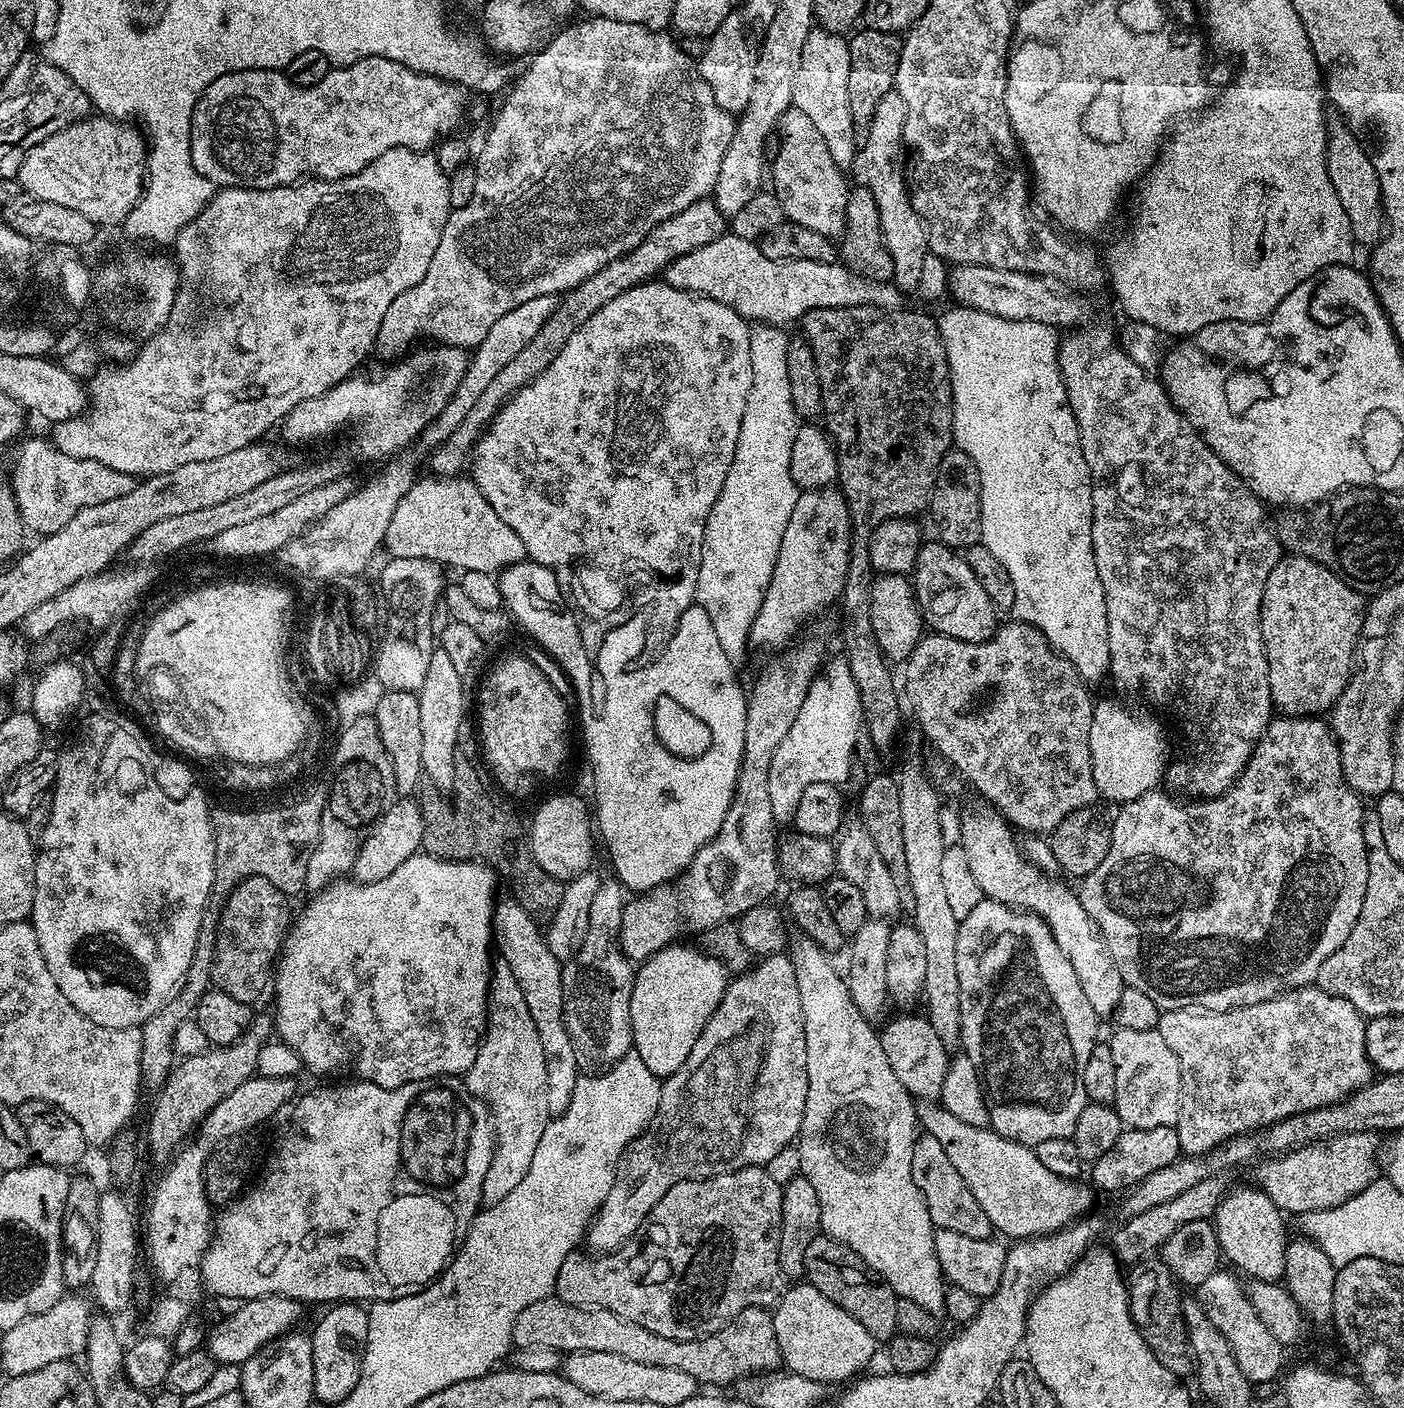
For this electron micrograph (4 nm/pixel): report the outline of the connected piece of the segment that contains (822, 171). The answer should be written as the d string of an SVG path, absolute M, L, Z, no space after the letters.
M795 106L785 112L778 125L778 132L784 137L780 140L780 153L776 160L780 163L780 172L784 175L785 221L807 226L823 236L843 237L846 222L846 202L850 184L844 181L845 173L830 158L830 150L826 150L826 142L822 134L814 127L814 122L802 114Z

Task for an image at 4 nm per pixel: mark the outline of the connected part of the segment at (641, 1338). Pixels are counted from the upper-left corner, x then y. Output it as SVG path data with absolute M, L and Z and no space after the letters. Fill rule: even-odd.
M559 1298L539 1300L522 1314L514 1324L513 1345L517 1348L550 1346L561 1354L570 1352L605 1352L630 1358L630 1362L646 1362L650 1366L674 1366L686 1370L701 1385L735 1385L745 1377L776 1372L781 1367L778 1338L774 1338L772 1312L768 1308L747 1308L725 1328L720 1328L699 1340L667 1340L599 1306L567 1304Z

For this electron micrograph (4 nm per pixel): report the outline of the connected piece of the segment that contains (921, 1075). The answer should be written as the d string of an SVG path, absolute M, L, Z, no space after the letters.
M923 1015L900 1016L889 1022L885 1028L879 1029L882 1050L886 1050L886 1062L890 1062L890 1070L906 1086L906 1090L917 1100L935 1101L946 1082L946 1074L950 1063L950 1050L934 1034L934 1026Z

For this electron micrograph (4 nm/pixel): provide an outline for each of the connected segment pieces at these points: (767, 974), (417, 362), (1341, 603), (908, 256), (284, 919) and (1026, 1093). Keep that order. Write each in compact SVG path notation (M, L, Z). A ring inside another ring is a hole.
M777 954L763 957L759 962L756 962L752 969L750 968L741 971L737 975L741 975L737 980L735 978L729 979L728 986L724 989L722 1002L718 1002L710 1022L706 1022L706 1026L698 1038L698 1042L694 1042L694 1050L690 1050L690 1058L686 1058L686 1062L682 1062L680 1069L663 1081L658 1110L654 1114L654 1118L620 1156L620 1163L616 1165L614 1186L610 1190L610 1194L606 1194L600 1211L594 1217L594 1223L586 1232L586 1244L597 1248L595 1250L597 1253L614 1252L620 1245L628 1241L644 1225L644 1220L650 1214L650 1210L654 1210L654 1206L663 1198L666 1190L670 1190L670 1186L683 1180L714 1176L718 1172L733 1172L739 1168L766 1166L770 1162L770 1158L774 1158L774 1154L778 1154L778 1150L789 1147L799 1137L802 1114L806 1110L808 1079L806 1078L806 1034L802 1022L802 998L798 998L796 967L792 965L787 955Z
M448 344L424 347L428 348L409 351L381 372L370 376L353 374L330 390L298 402L298 406L294 406L294 410L290 410L282 421L285 438L292 444L304 444L307 440L328 436L347 424L358 424L357 454L364 460L380 461L415 444L422 430L426 430L426 426L442 414L454 390L458 390L470 359L465 349L452 348Z
M1291 554L1281 555L1280 561L1274 566L1274 570L1270 570L1270 578L1266 582L1266 590L1262 598L1262 610L1260 611L1260 629L1262 630L1262 638L1264 639L1264 652L1268 655L1268 677L1270 678L1270 694L1272 695L1272 703L1285 716L1301 716L1322 714L1331 709L1335 705L1338 697L1344 692L1344 687L1348 684L1348 679L1352 677L1354 671L1354 657L1358 652L1358 639L1356 635L1364 632L1364 614L1366 611L1366 600L1361 593L1355 592L1345 580L1335 576L1330 569L1322 566L1318 562L1314 562L1305 556L1294 556ZM1276 660L1292 660L1289 664L1279 664Z
M888 92L886 98L882 98L882 102L878 102L878 107L874 109L874 118L870 118L870 130L859 149L858 164L859 167L864 167L864 176L868 179L865 180L866 186L874 194L874 202L878 202L878 218L882 222L886 250L890 250L890 258L894 262L892 280L901 292L912 294L918 286L922 262L930 253L928 232L922 218L914 210L912 197L908 194L906 172L902 167L905 126L906 102L899 92Z
M257 876L243 880L224 899L216 922L216 949L212 963L212 983L219 991L249 1006L255 1005L255 1000L267 988L269 991L274 965L294 920L294 912L288 909L288 904L290 897L278 890L274 882Z
M982 899L973 912L960 921L958 926L958 994L960 995L960 1042L963 1055L970 1058L980 1075L980 1083L984 1089L988 1105L988 1124L1004 1139L1012 1139L1016 1143L1034 1146L1038 1142L1046 1142L1048 1138L1070 1138L1074 1134L1074 1122L1078 1122L1078 1114L1082 1114L1085 1104L1089 1103L1086 1090L1082 1086L1082 1073L1086 1070L1086 1061L1090 1058L1090 1050L1098 1043L1096 1024L1098 1017L1086 1002L1086 994L1082 994L1082 986L1078 986L1078 974L1074 974L1074 966L1062 954L1050 926L1041 916L1033 912L1012 908L997 900Z

